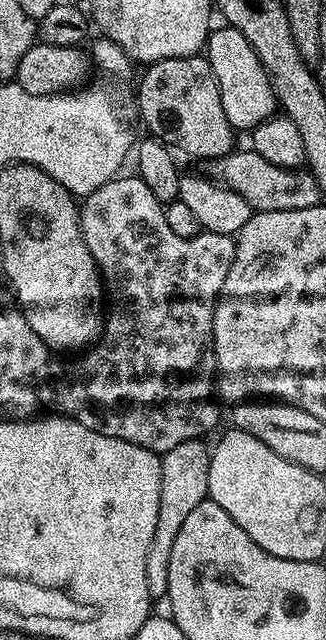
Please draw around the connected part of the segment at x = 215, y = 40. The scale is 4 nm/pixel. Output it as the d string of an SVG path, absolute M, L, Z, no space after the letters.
M226 24L216 25L207 36L205 57L216 78L221 105L233 131L250 132L276 113L277 103L269 76L257 52L253 52L253 44L249 44L249 40L245 40L237 28Z

